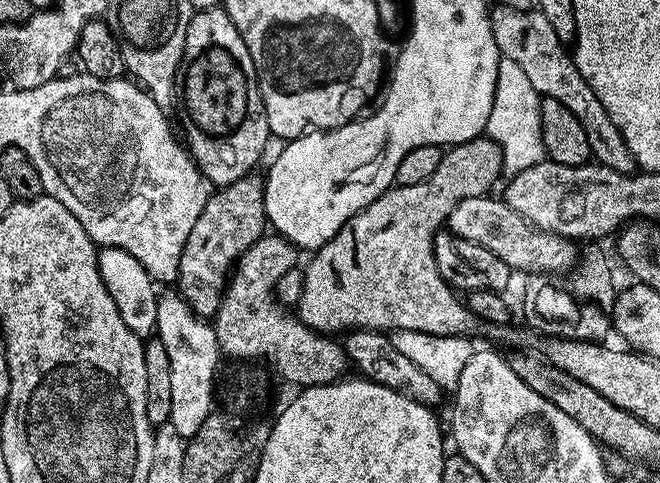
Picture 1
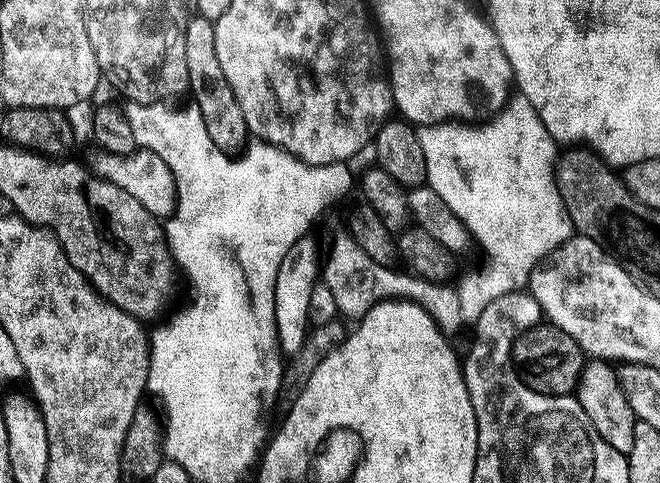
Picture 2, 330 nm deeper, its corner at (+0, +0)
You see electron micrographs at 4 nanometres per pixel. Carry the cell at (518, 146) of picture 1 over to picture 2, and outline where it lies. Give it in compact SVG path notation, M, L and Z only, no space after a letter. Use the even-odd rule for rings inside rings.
M516 94L495 115L485 120L488 120L485 124L480 124L481 122L443 122L429 124L419 129L422 154L426 154L427 187L433 188L438 194L438 198L442 198L442 202L446 202L446 206L450 206L454 210L454 214L458 214L461 222L467 226L471 237L480 242L489 258L492 259L492 276L479 276L478 273L472 272L464 281L461 279L456 288L462 306L462 318L465 325L468 326L475 325L477 318L482 314L482 310L486 306L490 306L490 302L494 302L494 298L502 298L502 294L521 291L527 285L528 275L532 273L532 269L547 258L555 248L566 243L569 236L573 235L574 232L572 220L569 218L567 210L564 209L564 200L560 196L560 191L556 185L556 162L558 159L556 148L558 149L558 144L546 130L542 118L534 110L534 106L524 96Z

